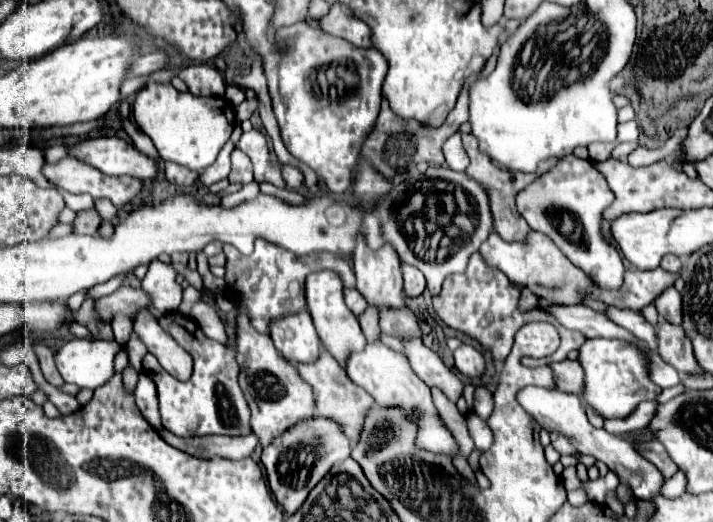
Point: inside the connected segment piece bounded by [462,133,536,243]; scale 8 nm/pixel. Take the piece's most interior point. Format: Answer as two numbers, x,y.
504,185

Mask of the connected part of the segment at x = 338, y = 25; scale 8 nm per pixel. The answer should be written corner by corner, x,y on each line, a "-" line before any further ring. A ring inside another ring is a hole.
332,5
330,13
326,17
320,19
322,21
322,31
336,35
336,37
344,37
346,41
350,41
356,47
372,47
372,31
370,27
356,17
350,17
342,5

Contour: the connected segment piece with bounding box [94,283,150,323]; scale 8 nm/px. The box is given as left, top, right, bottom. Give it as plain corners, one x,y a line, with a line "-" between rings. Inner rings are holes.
128,283
120,285
112,295
96,299
94,311
102,323
112,323
116,315
130,315
140,307
148,307
150,301
142,289
134,289

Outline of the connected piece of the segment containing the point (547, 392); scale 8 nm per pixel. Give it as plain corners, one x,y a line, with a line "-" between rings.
528,385
522,387
518,391
518,403
550,433
558,433
562,437
566,437
582,455
592,455
598,461
604,461
610,471
614,471
620,479
620,483
630,485
630,489
634,491
634,495
638,499
650,499
654,495
660,493
660,485
664,481
662,473
648,461
644,459
630,441
622,439
622,437
614,437
610,433
606,433
604,429
596,429
590,425
586,411
582,407
582,401
578,395
574,393
562,393
560,389
546,389
546,387
536,387
536,385

